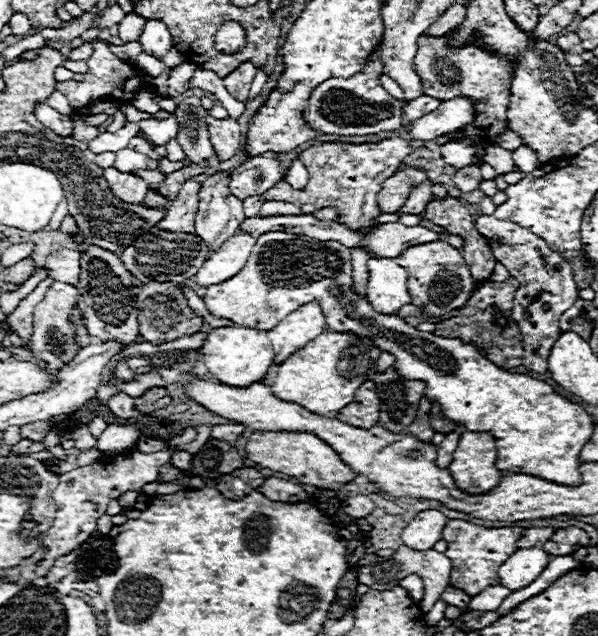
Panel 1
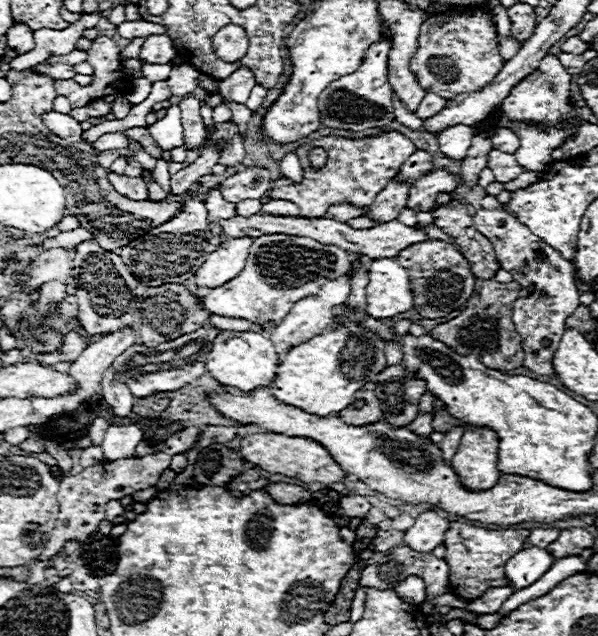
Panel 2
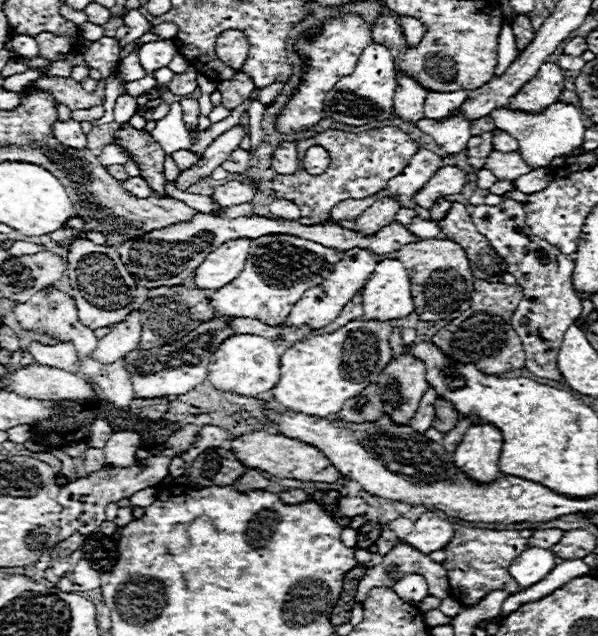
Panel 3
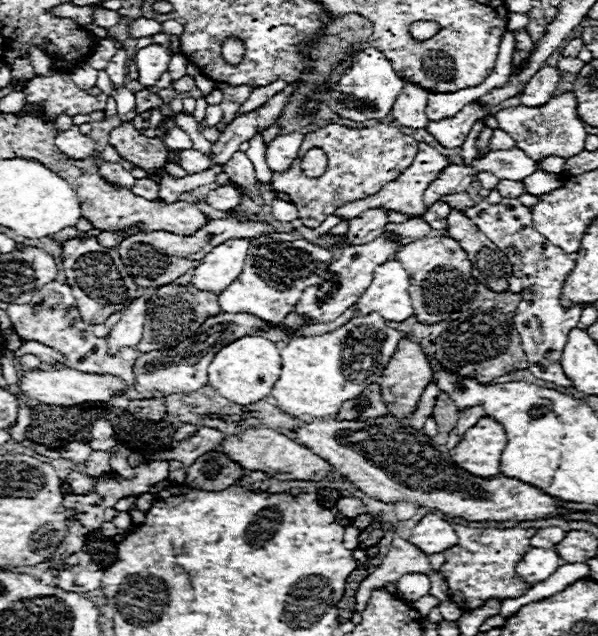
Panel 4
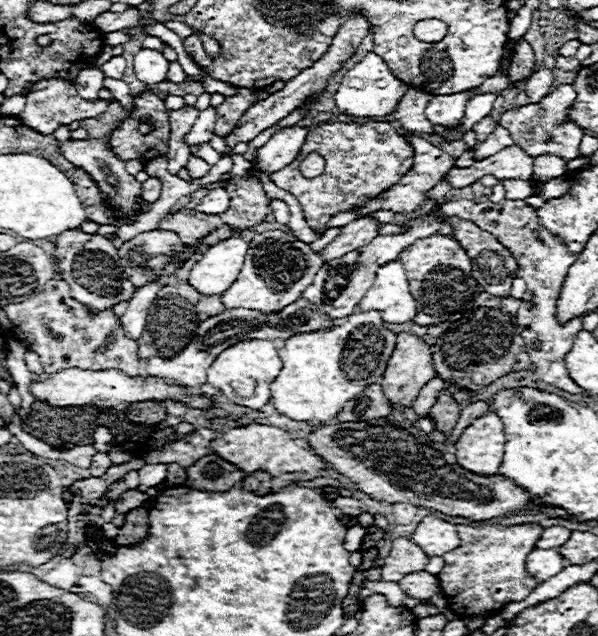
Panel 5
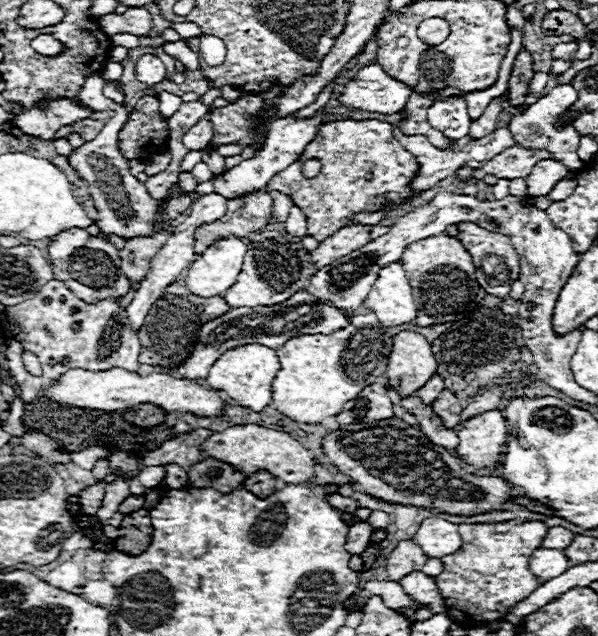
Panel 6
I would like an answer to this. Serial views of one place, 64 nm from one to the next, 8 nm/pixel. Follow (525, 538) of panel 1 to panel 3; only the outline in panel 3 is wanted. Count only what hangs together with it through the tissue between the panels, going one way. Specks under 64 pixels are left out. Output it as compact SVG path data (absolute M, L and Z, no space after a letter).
M548 528L548 530L534 530L534 534L528 538L528 546L538 546L538 548L550 548L552 544L560 542L562 530L558 528Z

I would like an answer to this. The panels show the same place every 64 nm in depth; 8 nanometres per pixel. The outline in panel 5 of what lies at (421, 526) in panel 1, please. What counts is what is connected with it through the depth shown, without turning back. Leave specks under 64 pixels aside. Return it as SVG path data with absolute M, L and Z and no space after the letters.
M426 516L414 534L410 536L412 542L416 542L428 556L442 556L456 546L460 546L460 538L456 532L456 526L450 522L444 522L436 516Z

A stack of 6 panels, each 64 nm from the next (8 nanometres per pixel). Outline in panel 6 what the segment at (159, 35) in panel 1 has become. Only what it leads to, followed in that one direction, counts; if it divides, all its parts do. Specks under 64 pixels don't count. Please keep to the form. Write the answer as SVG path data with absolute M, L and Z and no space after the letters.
M144 54L136 60L136 76L140 82L154 86L154 84L166 80L166 66L158 56Z

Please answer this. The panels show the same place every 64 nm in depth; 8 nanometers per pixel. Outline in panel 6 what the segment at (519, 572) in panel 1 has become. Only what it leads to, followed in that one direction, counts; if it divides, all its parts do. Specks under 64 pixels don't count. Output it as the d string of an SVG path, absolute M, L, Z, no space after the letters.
M538 548L530 556L530 570L532 570L532 574L538 576L544 582L548 578L556 578L556 574L562 574L564 570L568 570L568 566L572 566L572 562L560 550Z

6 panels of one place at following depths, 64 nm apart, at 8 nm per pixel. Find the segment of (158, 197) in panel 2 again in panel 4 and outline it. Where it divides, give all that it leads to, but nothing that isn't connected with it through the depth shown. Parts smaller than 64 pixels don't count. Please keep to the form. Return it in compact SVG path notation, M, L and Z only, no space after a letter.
M122 122L110 132L110 144L118 150L122 158L146 170L148 178L160 184L156 170L160 170L168 160L168 150L158 138L148 138L132 126L132 122Z

